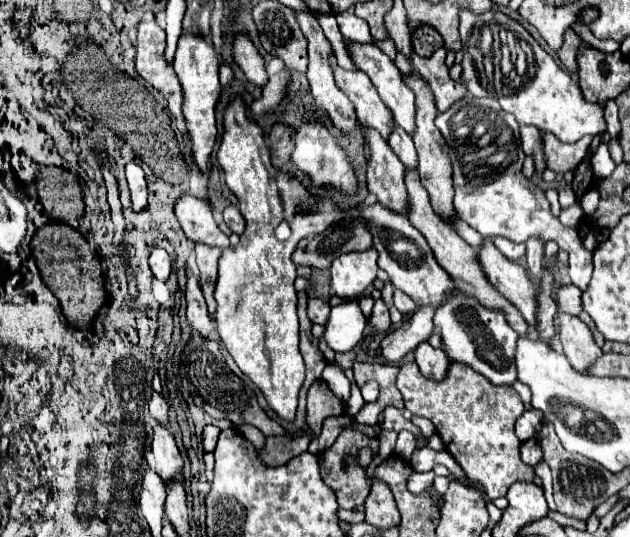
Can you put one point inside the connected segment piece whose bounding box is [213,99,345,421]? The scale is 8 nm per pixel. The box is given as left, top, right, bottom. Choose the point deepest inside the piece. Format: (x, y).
(256, 317)

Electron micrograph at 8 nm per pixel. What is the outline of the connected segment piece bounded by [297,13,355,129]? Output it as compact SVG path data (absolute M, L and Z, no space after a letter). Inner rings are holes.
M297 13L297 23L301 27L301 33L305 33L305 39L309 43L309 69L307 69L307 79L309 79L309 85L311 85L311 93L315 97L315 105L319 109L325 109L327 115L333 119L333 123L341 129L351 129L355 125L355 109L353 109L353 103L347 99L347 95L335 85L333 81L333 71L327 63L327 57L331 53L331 43L325 39L317 19L311 15L311 13Z

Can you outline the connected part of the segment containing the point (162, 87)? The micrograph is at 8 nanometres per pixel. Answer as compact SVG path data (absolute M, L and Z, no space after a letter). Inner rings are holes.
M145 13L137 25L135 41L135 71L147 83L151 83L167 99L169 111L175 115L177 127L185 129L181 113L181 85L175 71L165 63L165 31L157 25L153 13Z

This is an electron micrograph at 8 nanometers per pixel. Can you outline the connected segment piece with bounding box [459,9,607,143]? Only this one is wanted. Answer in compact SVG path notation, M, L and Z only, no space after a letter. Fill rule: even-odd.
M461 9L459 35L465 37L465 49L469 49L469 33L473 33L473 27L485 25L489 21L499 21L499 23L511 25L513 33L521 33L521 37L525 37L525 41L529 41L529 45L533 45L533 53L535 53L535 61L537 61L537 73L535 73L535 77L529 79L529 85L525 85L525 89L517 89L517 93L513 93L513 97L497 97L497 101L501 103L501 109L515 115L519 125L535 125L541 131L551 131L559 141L565 141L565 143L575 143L577 139L581 139L585 135L585 131L605 131L607 129L605 119L603 119L603 105L585 101L579 85L571 79L571 75L565 73L561 69L561 65L547 51L541 49L541 45L531 37L531 33L523 25L509 19L505 13L487 11L487 13L477 15L471 9Z

